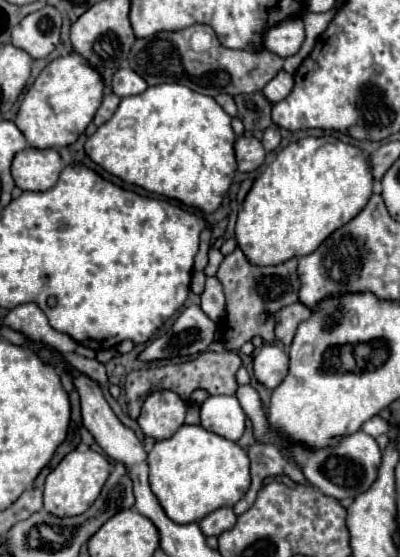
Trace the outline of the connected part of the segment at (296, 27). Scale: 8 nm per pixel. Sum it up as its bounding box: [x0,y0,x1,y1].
[264,18,304,56]

